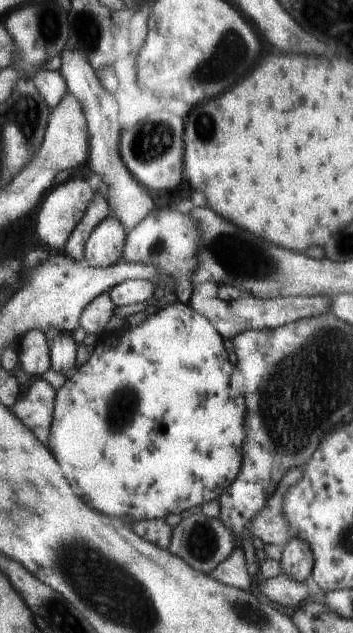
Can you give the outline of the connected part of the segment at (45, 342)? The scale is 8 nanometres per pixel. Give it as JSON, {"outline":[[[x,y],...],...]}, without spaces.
{"outline":[[[30,331],[17,344],[20,364],[24,372],[42,376],[51,368],[49,336],[40,331]]]}

